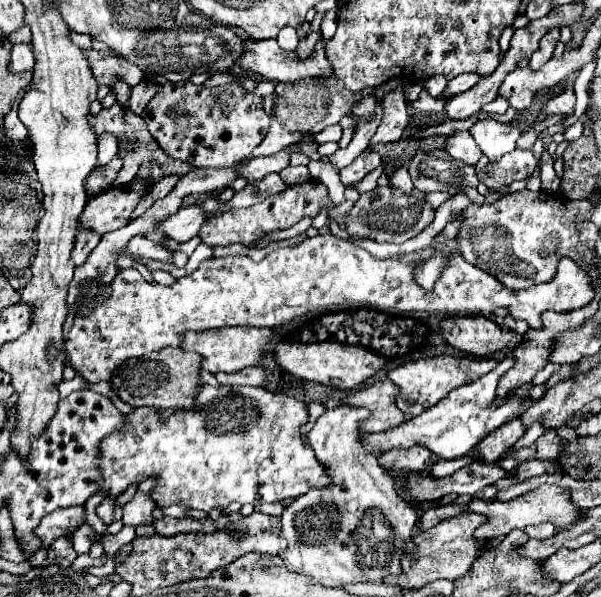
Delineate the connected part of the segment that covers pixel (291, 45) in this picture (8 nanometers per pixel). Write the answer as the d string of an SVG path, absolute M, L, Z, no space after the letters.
M286 26L286 28L282 28L280 30L280 34L278 34L278 46L282 48L282 50L290 50L290 52L294 52L296 50L296 46L298 46L298 40L300 40L300 34L298 34L298 30L294 30L294 28L290 28L290 26Z

